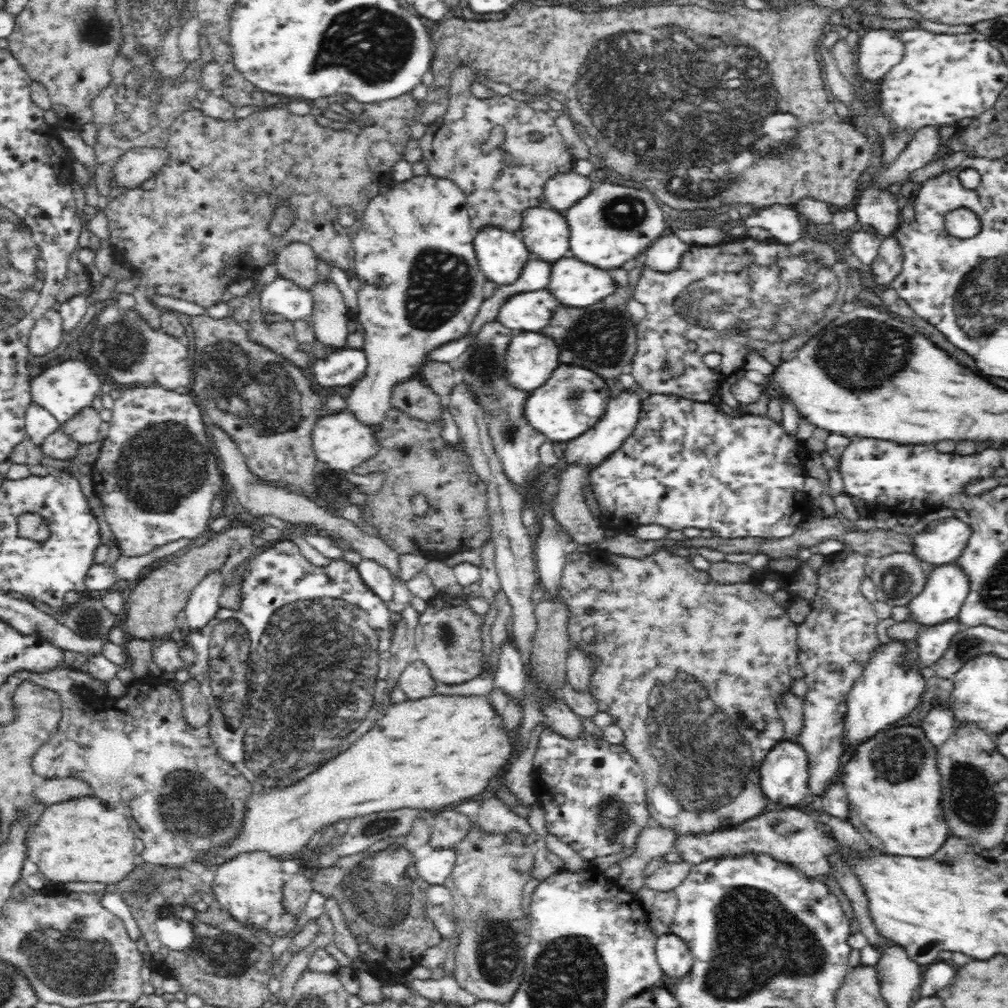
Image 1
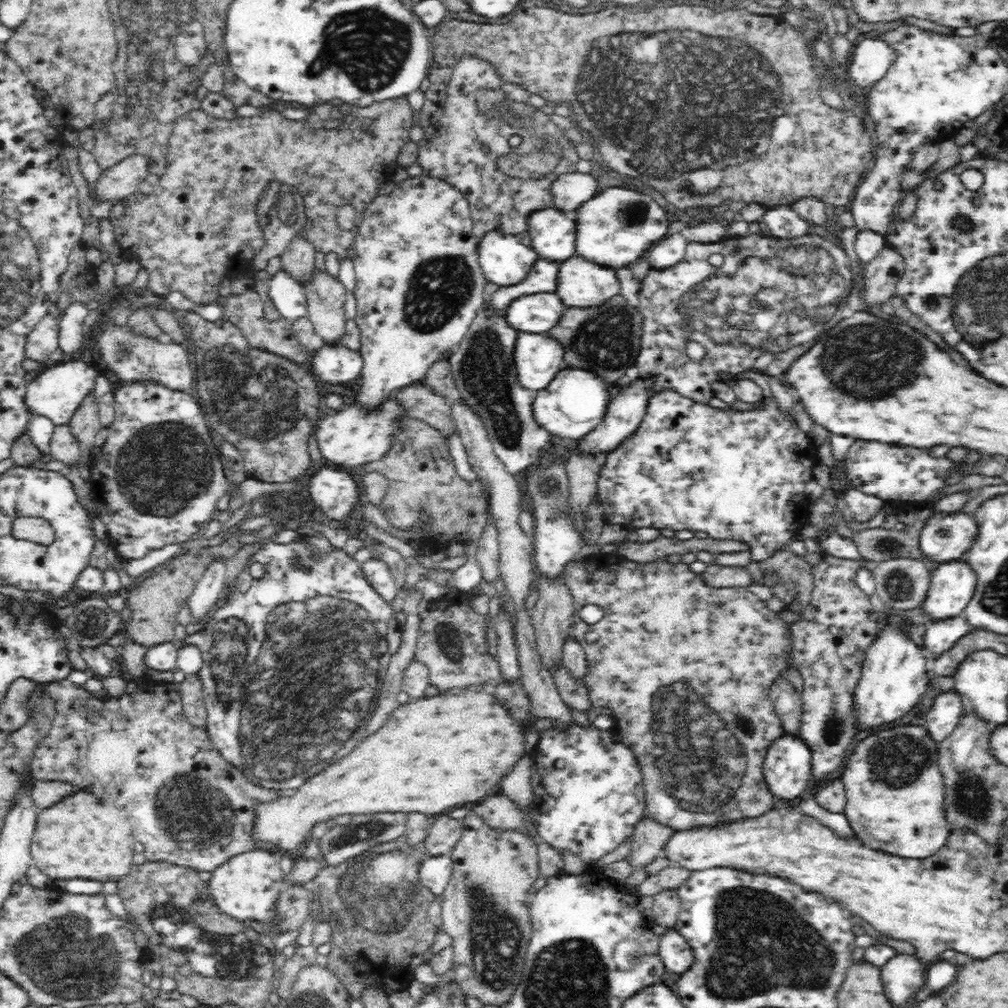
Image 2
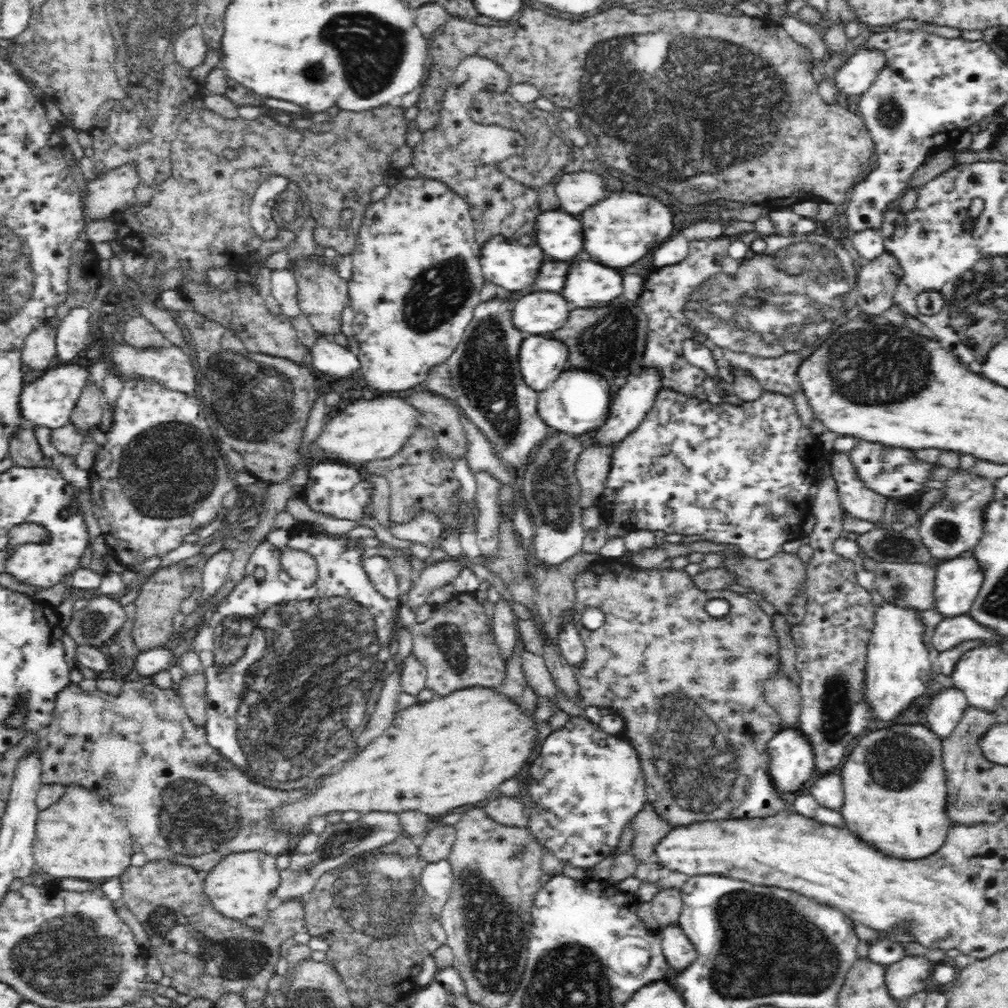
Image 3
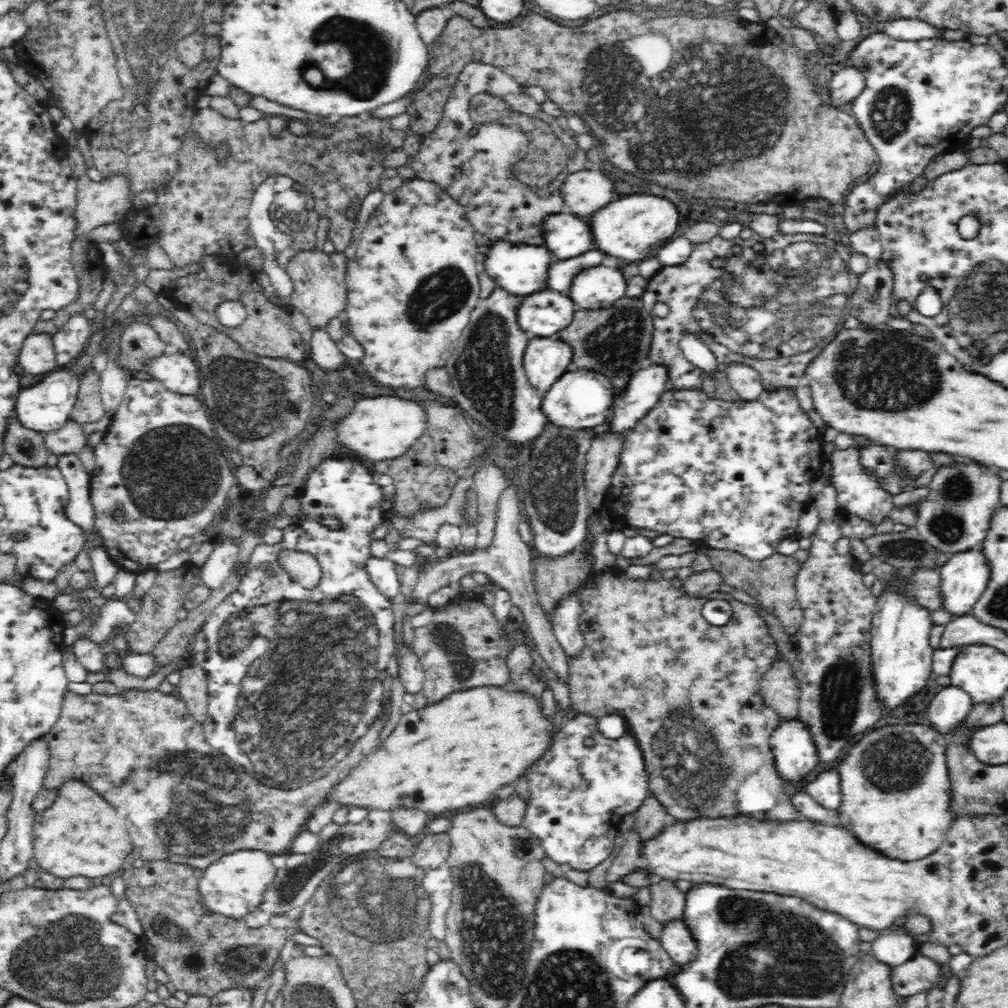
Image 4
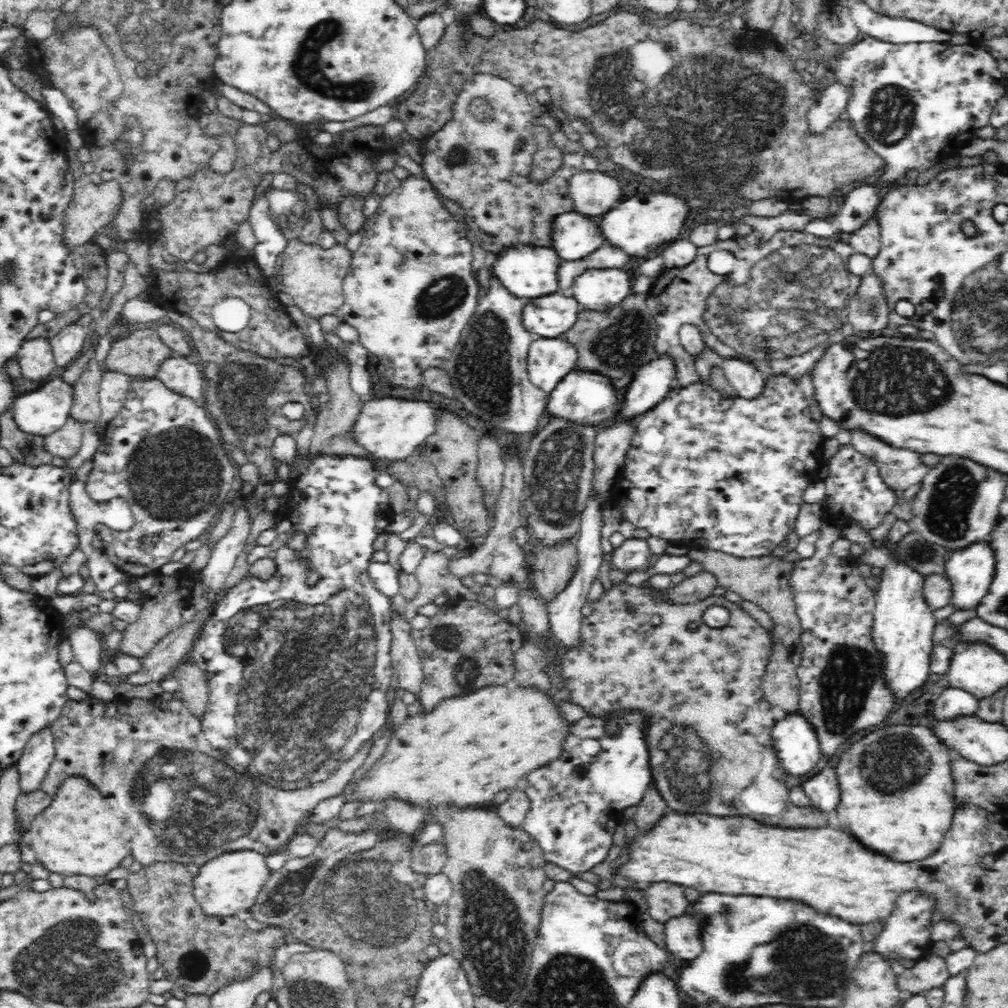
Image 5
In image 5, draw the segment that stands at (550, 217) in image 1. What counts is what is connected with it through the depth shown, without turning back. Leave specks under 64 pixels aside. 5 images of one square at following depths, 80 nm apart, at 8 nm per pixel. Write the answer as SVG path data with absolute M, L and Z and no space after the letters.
M572 210L556 215L550 222L550 248L561 260L578 260L594 252L598 244L595 220Z

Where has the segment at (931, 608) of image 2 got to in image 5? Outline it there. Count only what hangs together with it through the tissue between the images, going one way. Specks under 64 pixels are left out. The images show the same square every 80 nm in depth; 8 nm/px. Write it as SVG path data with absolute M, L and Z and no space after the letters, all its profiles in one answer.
M986 543L950 552L943 576L947 582L947 604L958 610L974 609L990 586L994 574L994 559Z

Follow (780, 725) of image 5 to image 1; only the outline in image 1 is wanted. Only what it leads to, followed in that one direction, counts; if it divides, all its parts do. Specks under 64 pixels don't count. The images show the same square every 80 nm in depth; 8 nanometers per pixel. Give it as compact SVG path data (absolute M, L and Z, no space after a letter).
M782 740L773 748L760 764L758 788L763 798L775 808L794 808L800 806L809 794L809 772L807 771L806 751L799 743Z

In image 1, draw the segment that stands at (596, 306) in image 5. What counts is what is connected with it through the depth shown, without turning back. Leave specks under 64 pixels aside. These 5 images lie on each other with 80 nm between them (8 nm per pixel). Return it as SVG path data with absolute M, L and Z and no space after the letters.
M558 258L550 263L549 271L546 291L554 296L555 302L564 307L584 308L596 304L618 287L610 280L608 271L600 270L590 264L582 264L575 258Z

